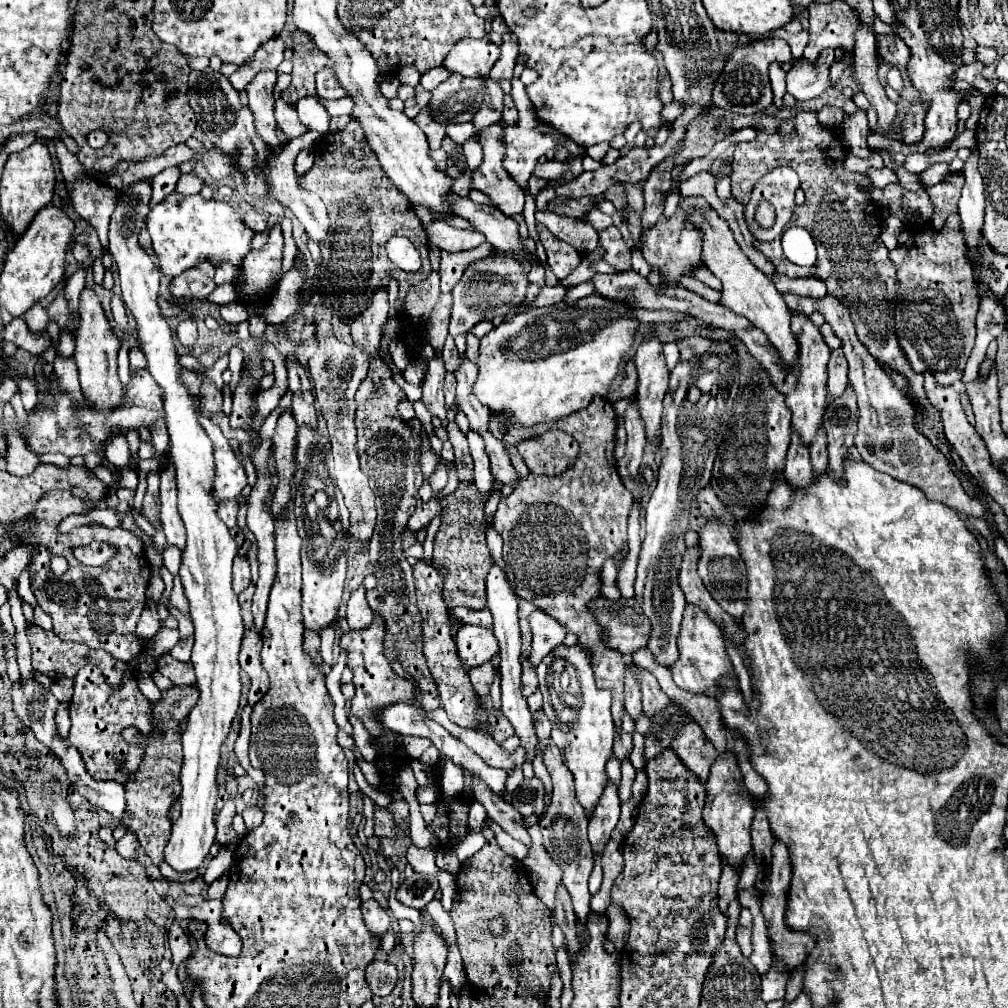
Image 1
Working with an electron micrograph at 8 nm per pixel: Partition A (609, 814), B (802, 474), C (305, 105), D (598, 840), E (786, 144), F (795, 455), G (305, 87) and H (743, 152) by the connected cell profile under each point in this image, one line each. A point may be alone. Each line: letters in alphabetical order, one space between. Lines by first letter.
A D
B F
C
E H
G

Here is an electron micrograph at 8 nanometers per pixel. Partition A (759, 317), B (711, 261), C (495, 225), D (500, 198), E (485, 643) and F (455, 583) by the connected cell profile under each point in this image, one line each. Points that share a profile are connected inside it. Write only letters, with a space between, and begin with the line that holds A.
A B
C
D
E
F

